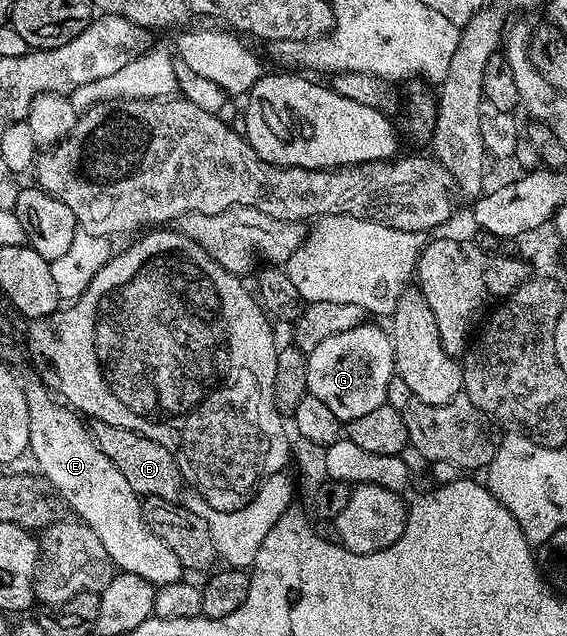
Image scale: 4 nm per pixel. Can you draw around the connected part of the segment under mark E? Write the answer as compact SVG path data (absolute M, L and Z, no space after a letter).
M26 382L24 388L27 397L27 413L31 413L31 441L28 454L31 459L33 455L34 461L37 462L36 470L44 475L46 481L57 490L64 506L68 510L70 507L77 514L74 516L80 522L95 529L99 541L103 541L103 549L107 549L113 566L118 572L135 573L135 577L143 577L143 581L152 583L156 588L178 582L183 575L179 557L175 557L172 549L147 526L141 512L142 500L136 491L131 489L131 485L127 483L119 469L115 467L114 461L109 460L107 454L99 449L86 420L78 412L66 406L64 402L56 398L53 400L43 384Z

